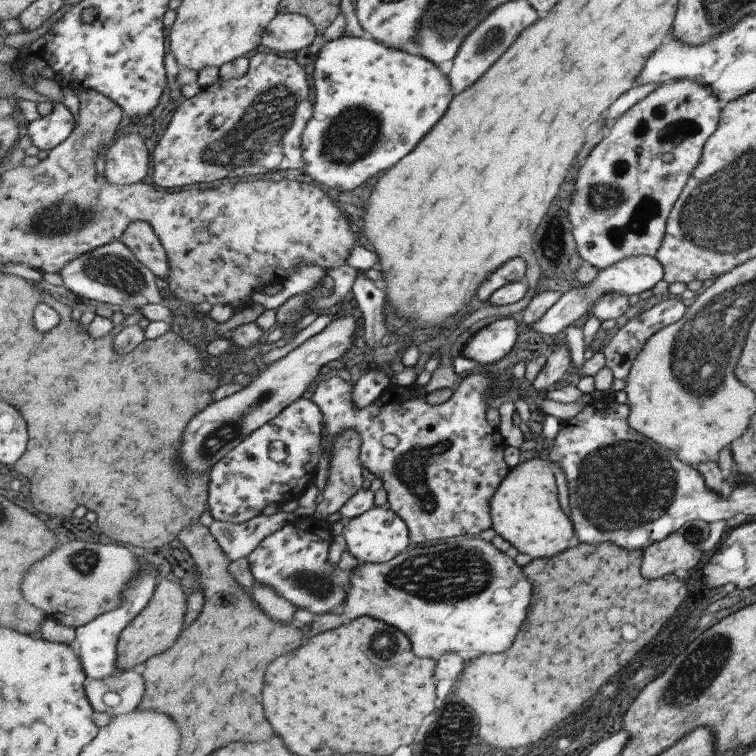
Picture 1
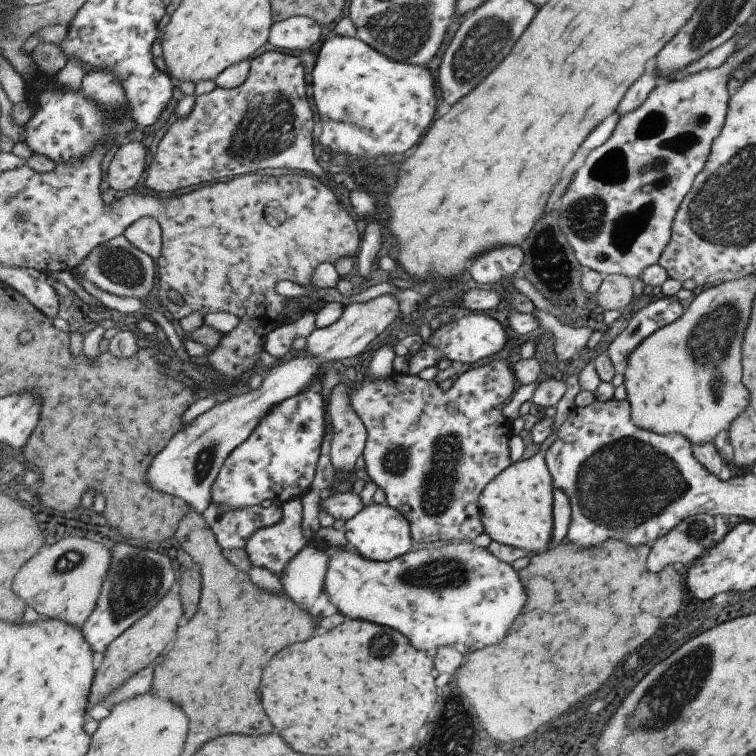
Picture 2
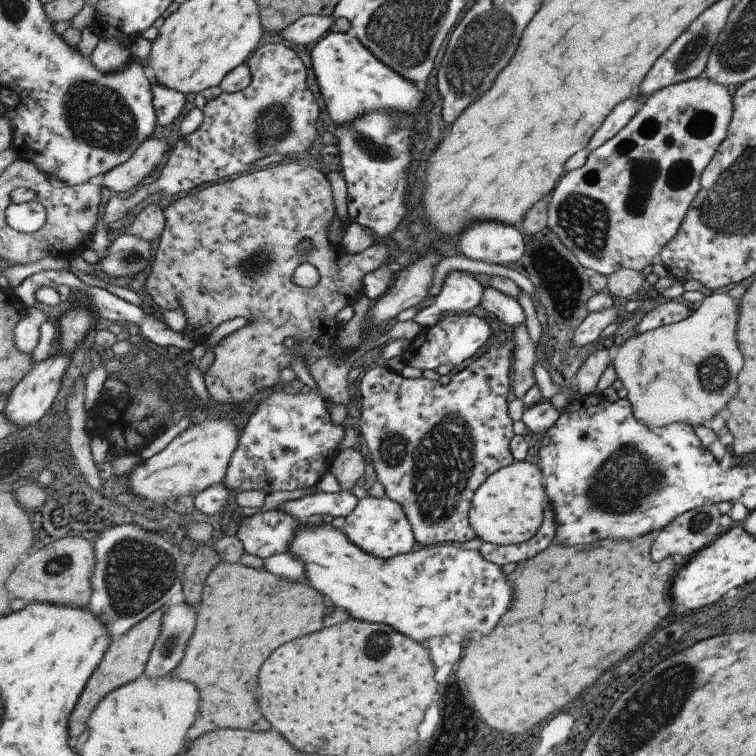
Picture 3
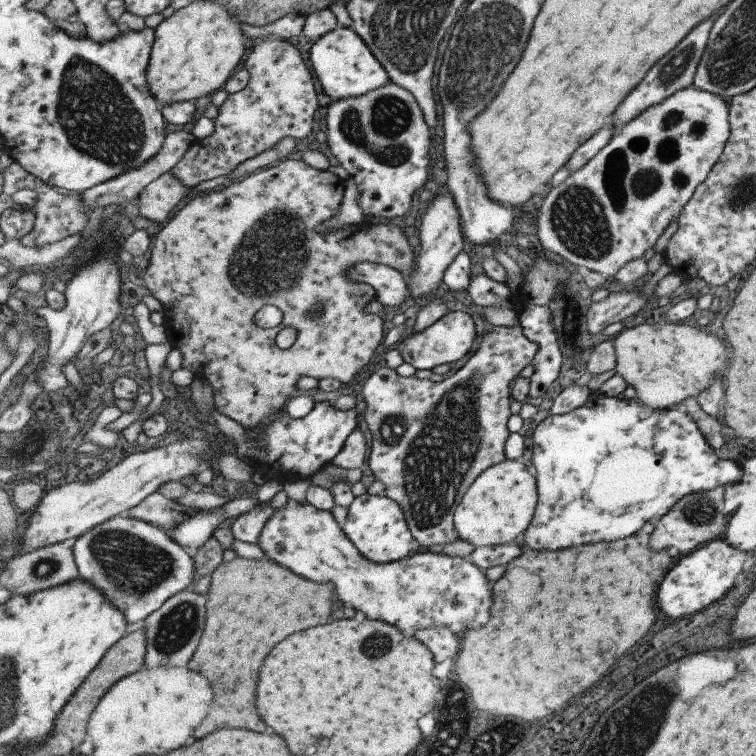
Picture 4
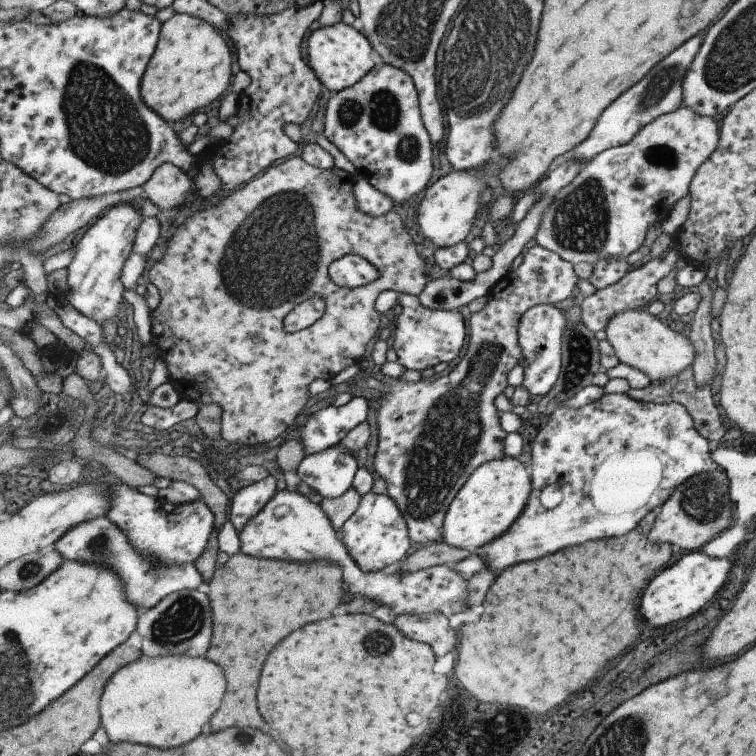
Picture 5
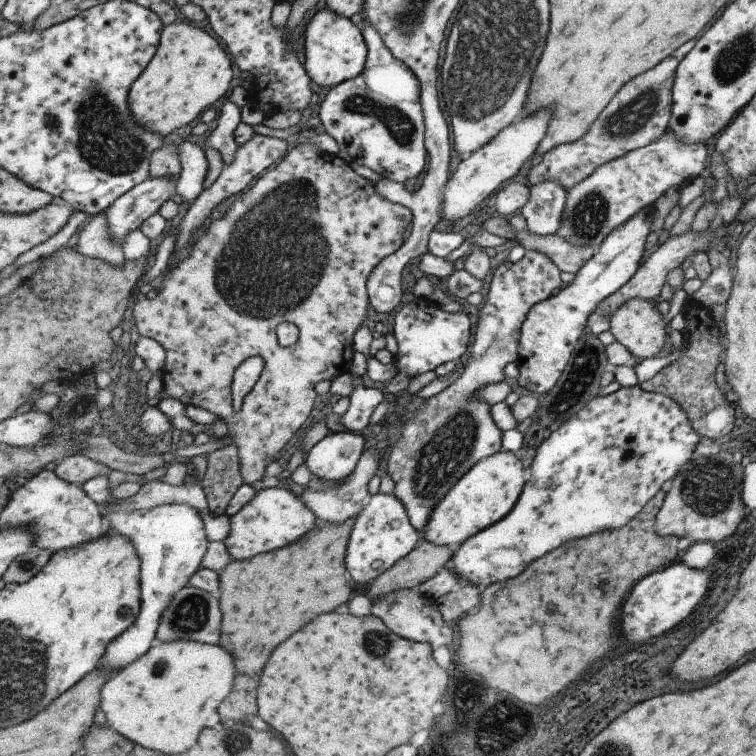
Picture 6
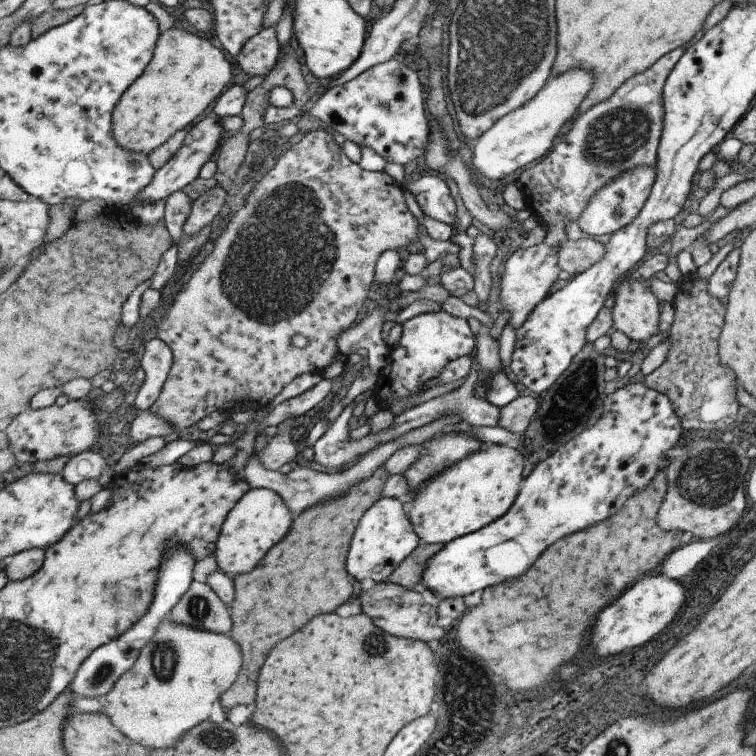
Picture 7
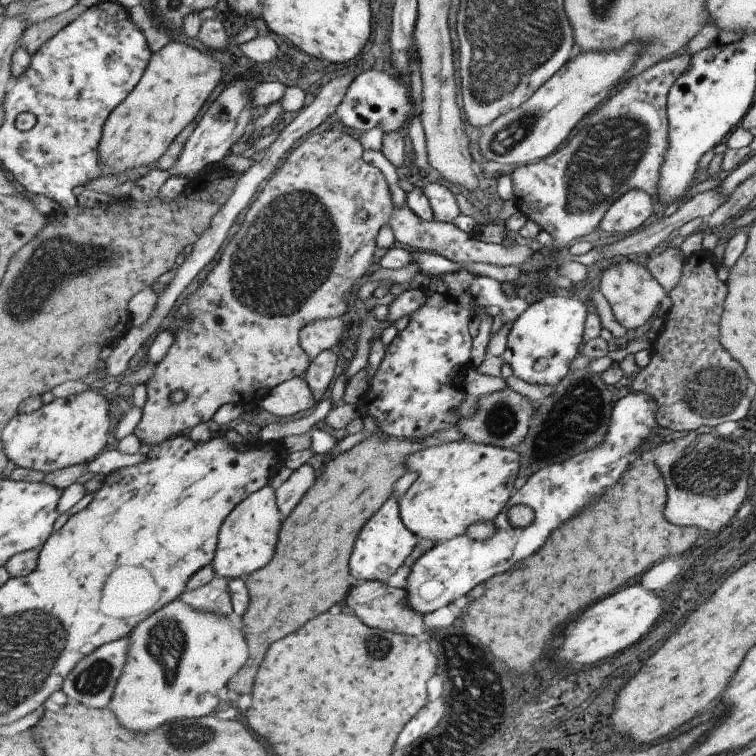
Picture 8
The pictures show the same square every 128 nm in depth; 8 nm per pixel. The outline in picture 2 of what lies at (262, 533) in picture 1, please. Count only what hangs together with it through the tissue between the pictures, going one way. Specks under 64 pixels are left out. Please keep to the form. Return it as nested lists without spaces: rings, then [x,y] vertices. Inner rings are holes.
[[[211,501],[203,516],[214,530],[223,549],[245,549],[247,541],[256,530],[282,521],[281,504],[273,502],[268,507],[253,505],[230,507]]]

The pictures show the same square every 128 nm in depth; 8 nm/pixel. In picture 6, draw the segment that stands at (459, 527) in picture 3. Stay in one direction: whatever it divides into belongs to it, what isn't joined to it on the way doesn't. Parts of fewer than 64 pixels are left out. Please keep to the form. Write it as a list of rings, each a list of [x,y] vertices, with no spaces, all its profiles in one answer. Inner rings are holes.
[[[526,251],[525,255],[520,261],[517,261],[516,263],[511,262],[509,259],[503,259],[499,258],[495,267],[495,270],[493,272],[493,275],[490,278],[490,288],[489,292],[485,293],[485,301],[481,304],[479,307],[479,321],[477,324],[477,330],[475,335],[475,342],[471,345],[471,359],[469,360],[469,363],[467,367],[465,368],[462,375],[455,380],[452,384],[450,384],[445,390],[440,392],[439,394],[427,399],[423,400],[423,405],[419,406],[415,409],[413,412],[413,417],[410,419],[407,419],[402,423],[401,426],[401,438],[393,445],[390,446],[390,449],[388,450],[387,455],[387,472],[393,478],[393,481],[395,482],[395,489],[393,491],[393,494],[395,496],[399,497],[399,500],[403,502],[403,504],[406,506],[406,509],[408,510],[408,514],[410,516],[410,521],[414,524],[415,528],[419,530],[419,532],[424,532],[424,528],[426,527],[426,524],[428,523],[428,520],[430,519],[430,516],[432,515],[432,512],[439,507],[440,502],[447,496],[447,493],[465,476],[465,473],[472,467],[475,466],[480,460],[483,460],[484,458],[487,458],[488,456],[491,456],[492,454],[498,453],[501,449],[503,449],[502,440],[504,435],[504,430],[501,430],[497,423],[495,422],[495,419],[492,415],[492,406],[489,403],[484,403],[483,401],[479,401],[476,398],[476,392],[486,384],[489,383],[498,383],[501,381],[507,380],[506,376],[506,366],[513,361],[518,360],[519,358],[519,349],[520,349],[520,338],[522,337],[522,326],[524,325],[524,322],[527,320],[528,314],[531,312],[531,309],[534,308],[535,305],[538,304],[538,302],[544,301],[546,298],[555,296],[562,288],[565,287],[565,283],[563,282],[563,278],[561,278],[561,269],[553,264],[551,262],[550,258],[543,253],[540,253],[539,251]]]

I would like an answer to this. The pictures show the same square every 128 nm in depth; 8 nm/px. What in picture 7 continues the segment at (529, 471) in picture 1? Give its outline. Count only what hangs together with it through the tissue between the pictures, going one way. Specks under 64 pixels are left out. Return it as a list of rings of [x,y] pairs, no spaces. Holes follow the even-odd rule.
[[[486,442],[483,450],[449,466],[447,472],[421,488],[415,500],[410,500],[408,511],[415,532],[422,543],[445,546],[491,525],[514,506],[525,470],[526,459],[521,451]]]

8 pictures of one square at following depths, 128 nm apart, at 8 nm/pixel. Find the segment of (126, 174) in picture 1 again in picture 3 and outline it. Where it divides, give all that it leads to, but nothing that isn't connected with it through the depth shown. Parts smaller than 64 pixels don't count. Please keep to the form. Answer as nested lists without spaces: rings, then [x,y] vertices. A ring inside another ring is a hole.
[[[150,139],[143,142],[137,152],[123,164],[109,170],[100,180],[100,185],[105,186],[112,194],[125,194],[149,178],[163,162],[167,152],[172,146],[169,140]]]

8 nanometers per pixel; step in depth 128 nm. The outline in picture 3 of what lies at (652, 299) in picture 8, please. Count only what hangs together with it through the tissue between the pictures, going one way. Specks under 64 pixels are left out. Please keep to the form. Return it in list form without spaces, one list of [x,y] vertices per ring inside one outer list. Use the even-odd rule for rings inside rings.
[[[713,292],[684,320],[636,334],[620,346],[615,369],[639,422],[651,428],[679,422],[707,427],[713,416],[725,415],[729,398],[737,390],[735,376],[743,364],[733,334],[735,318],[737,304],[733,298]]]

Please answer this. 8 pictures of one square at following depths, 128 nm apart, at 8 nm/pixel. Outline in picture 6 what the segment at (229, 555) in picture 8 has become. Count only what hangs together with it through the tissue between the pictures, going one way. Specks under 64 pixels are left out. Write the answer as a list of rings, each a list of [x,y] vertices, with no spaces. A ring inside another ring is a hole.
[[[269,487],[257,491],[256,497],[249,501],[237,514],[229,516],[231,528],[224,540],[232,561],[249,560],[257,554],[279,550],[291,542],[306,538],[319,520],[314,511],[303,504],[301,498],[287,488]]]

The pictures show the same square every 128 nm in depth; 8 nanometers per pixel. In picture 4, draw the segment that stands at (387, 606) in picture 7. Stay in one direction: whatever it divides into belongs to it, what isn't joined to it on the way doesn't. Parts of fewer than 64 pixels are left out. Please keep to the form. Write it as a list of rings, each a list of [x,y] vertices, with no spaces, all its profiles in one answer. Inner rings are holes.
[[[449,626],[429,627],[427,630],[415,632],[415,636],[427,646],[431,646],[431,650],[435,654],[435,662],[443,662],[443,660],[453,658],[461,648],[461,637]]]

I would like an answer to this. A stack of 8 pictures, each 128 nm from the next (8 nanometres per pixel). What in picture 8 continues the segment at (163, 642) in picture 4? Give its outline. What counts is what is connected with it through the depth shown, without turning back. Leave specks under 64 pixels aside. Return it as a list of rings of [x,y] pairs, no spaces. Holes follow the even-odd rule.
[[[216,576],[210,583],[201,588],[191,590],[187,588],[181,596],[193,608],[205,611],[211,615],[233,614],[232,590],[230,580],[221,576]]]

